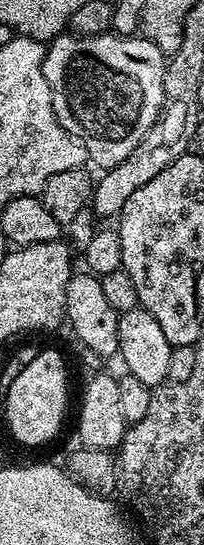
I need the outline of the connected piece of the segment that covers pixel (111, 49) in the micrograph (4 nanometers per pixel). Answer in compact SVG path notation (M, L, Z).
M101 35L53 37L44 54L44 74L50 83L54 115L71 137L76 137L86 147L89 158L100 167L117 165L142 143L164 106L164 67L166 55L143 35L118 37Z

